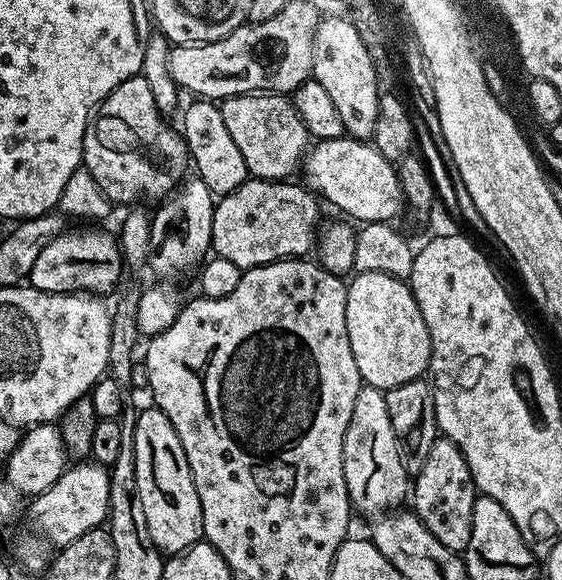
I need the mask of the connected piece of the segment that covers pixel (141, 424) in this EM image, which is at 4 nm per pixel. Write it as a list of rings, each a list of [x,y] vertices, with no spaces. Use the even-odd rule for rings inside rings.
[[[149,405],[146,411],[136,412],[134,425],[135,441],[135,481],[139,485],[139,501],[143,501],[143,517],[147,517],[147,533],[157,550],[166,556],[180,555],[189,547],[202,542],[203,509],[199,505],[199,493],[195,489],[195,481],[191,477],[191,465],[187,465],[187,453],[183,453],[183,445],[179,445],[179,433],[175,433],[175,425],[156,405]]]

